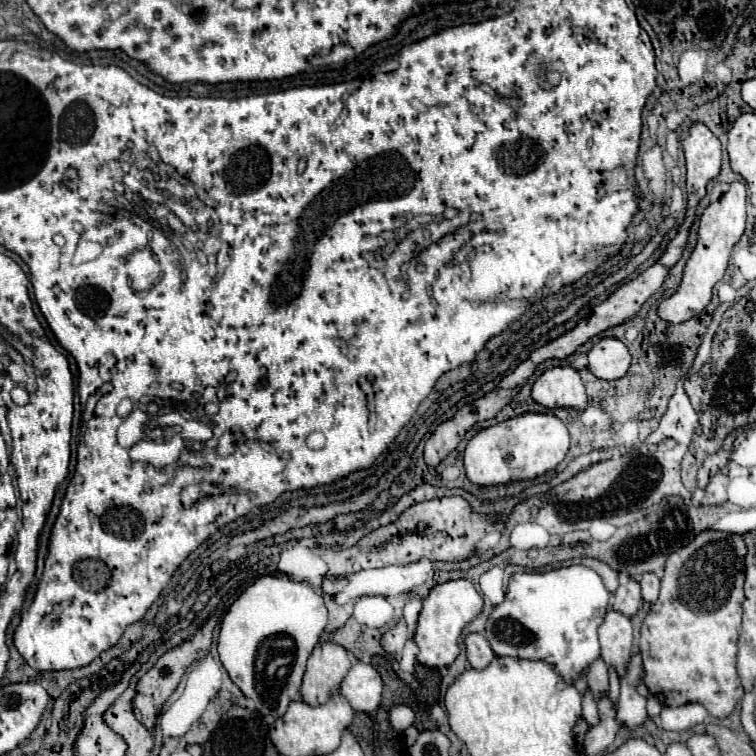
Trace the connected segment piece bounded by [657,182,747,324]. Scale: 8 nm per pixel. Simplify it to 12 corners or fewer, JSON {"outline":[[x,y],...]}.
{"outline":[[745,186],[701,216],[679,290],[659,318],[681,324],[711,302],[745,232]]}

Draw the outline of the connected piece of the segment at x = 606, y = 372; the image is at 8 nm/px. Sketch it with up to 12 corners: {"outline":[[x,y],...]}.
{"outline":[[617,338],[591,348],[589,370],[617,380],[631,366],[631,354]]}

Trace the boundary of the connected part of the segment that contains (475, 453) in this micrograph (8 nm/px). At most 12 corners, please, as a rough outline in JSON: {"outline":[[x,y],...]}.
{"outline":[[521,414],[475,434],[481,488],[533,480],[569,450],[565,424]]}

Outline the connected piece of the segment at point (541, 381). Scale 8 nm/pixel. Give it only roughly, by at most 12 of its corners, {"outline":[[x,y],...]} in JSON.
{"outline":[[545,370],[533,400],[549,410],[587,408],[577,370]]}

